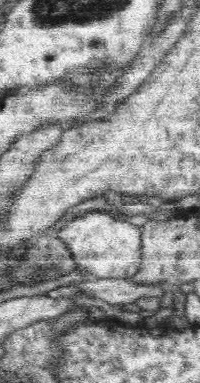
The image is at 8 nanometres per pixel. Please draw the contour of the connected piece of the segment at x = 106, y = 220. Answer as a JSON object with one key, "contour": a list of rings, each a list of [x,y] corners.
{"contour":[[[105,211],[87,212],[74,217],[74,220],[63,221],[56,232],[57,236],[70,249],[73,259],[78,263],[80,271],[93,278],[131,278],[141,268],[141,227],[133,226],[128,222],[116,220],[110,213]]]}

